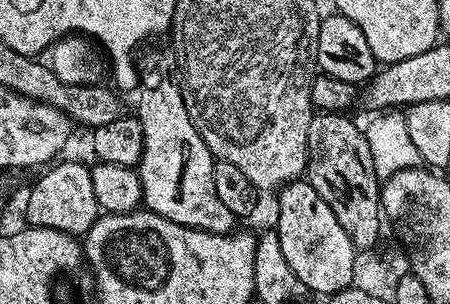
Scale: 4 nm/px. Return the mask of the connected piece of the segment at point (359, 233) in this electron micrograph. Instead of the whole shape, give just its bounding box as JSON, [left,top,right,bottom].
[305,112,384,250]

